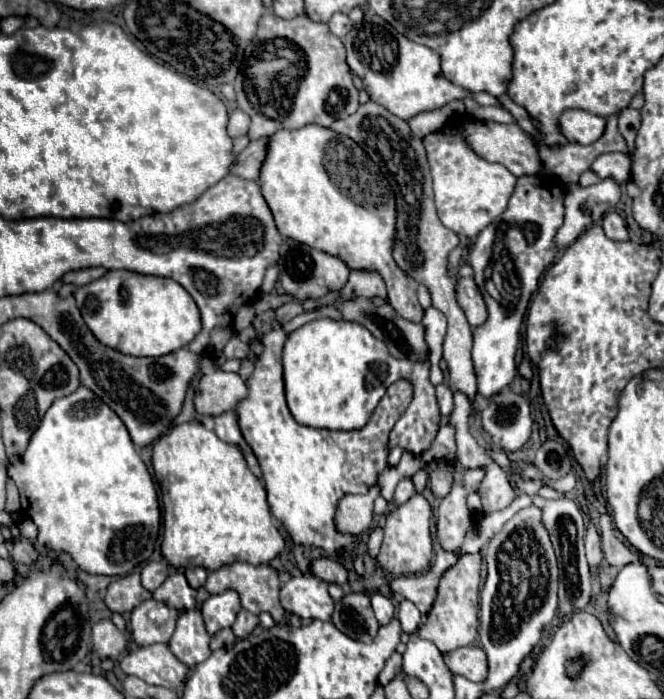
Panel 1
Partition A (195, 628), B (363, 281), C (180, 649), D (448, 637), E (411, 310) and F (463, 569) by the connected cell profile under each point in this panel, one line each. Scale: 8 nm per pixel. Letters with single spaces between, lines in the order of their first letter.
A C
B
D F
E

